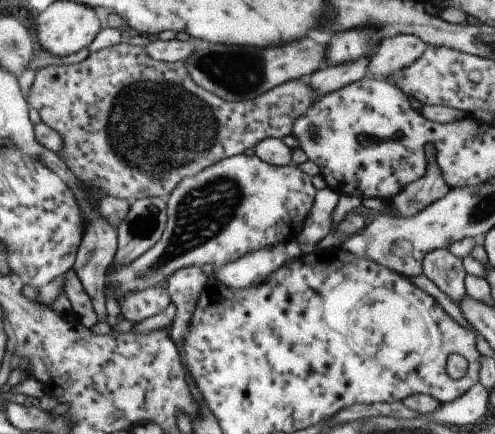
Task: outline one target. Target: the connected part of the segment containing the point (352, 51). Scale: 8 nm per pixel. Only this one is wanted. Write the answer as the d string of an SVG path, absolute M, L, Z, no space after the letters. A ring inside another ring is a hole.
M349 30L343 34L335 34L329 38L329 48L327 48L327 60L329 64L337 64L337 62L345 62L351 58L357 58L361 54L365 54L367 50L371 50L377 44L377 38L369 34L369 30Z

